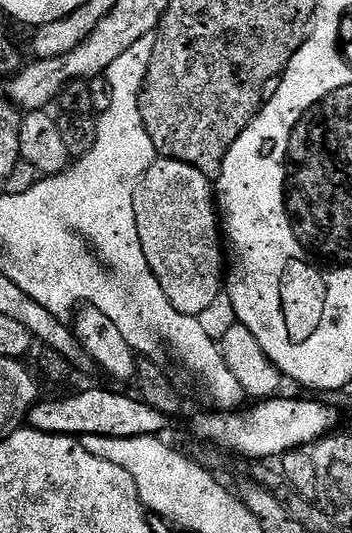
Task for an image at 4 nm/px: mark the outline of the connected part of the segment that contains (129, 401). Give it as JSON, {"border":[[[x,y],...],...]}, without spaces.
{"border":[[[87,389],[65,399],[40,400],[29,409],[26,422],[30,428],[43,431],[44,434],[76,437],[103,435],[113,438],[160,436],[175,424],[166,413],[156,411],[142,398],[107,389]]]}

